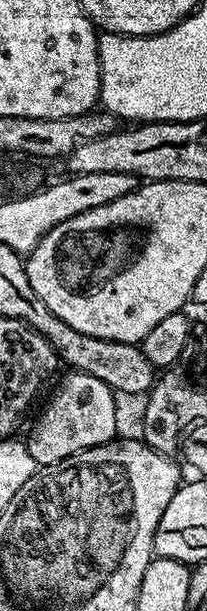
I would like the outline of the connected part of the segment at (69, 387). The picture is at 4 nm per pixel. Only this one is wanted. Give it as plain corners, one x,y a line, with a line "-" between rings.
70,371
68,375
42,410
33,433
27,437
29,452
38,466
54,464
76,452
97,448
117,436
113,389
86,372

